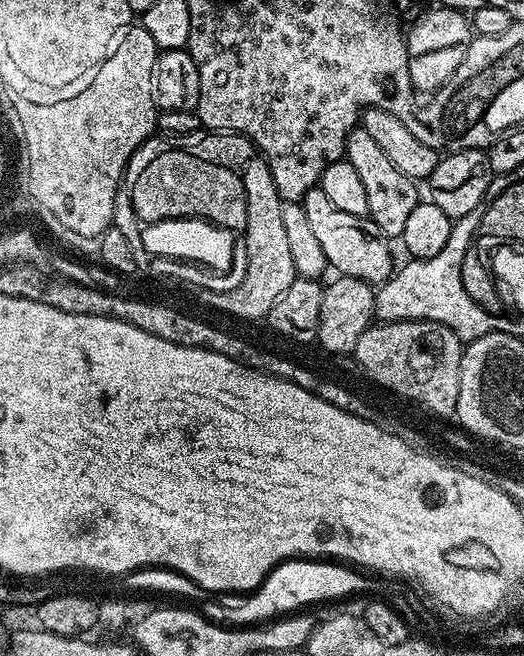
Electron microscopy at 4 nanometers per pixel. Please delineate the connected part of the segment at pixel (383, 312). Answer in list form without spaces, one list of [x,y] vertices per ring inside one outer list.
[[[481,209],[470,210],[470,214],[459,217],[450,230],[450,238],[446,238],[446,246],[434,258],[425,260],[409,259],[384,285],[376,288],[376,315],[380,322],[390,320],[429,320],[438,322],[450,330],[462,342],[477,340],[486,334],[497,331],[497,317],[493,313],[482,310],[478,302],[466,294],[462,286],[462,262],[473,247],[472,235],[477,235],[480,227]]]

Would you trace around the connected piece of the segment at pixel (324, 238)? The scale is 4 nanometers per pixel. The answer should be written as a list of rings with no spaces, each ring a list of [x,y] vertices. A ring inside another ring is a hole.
[[[319,186],[309,190],[302,201],[312,233],[318,238],[329,265],[342,276],[371,277],[372,268],[384,268],[388,264],[388,244],[382,230],[368,216],[355,216],[338,210],[322,194]]]

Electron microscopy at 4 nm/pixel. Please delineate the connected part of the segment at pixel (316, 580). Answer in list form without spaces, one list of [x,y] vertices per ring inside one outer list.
[[[312,558],[285,560],[283,563],[275,565],[263,583],[249,594],[214,594],[203,606],[200,606],[200,610],[213,623],[221,623],[225,626],[250,626],[299,611],[303,609],[300,607],[308,604],[336,600],[360,592],[377,593],[374,592],[378,588],[378,584],[374,580],[376,578],[366,576],[369,575],[332,560]]]

